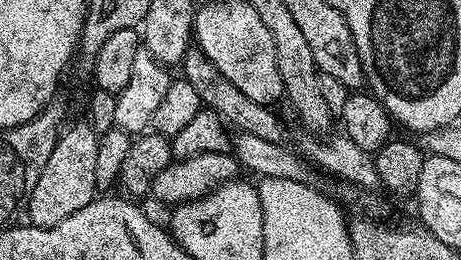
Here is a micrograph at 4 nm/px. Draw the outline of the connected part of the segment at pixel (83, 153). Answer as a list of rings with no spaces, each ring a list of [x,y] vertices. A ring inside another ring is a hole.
[[[68,125],[55,141],[53,152],[49,152],[49,160],[41,168],[37,176],[37,184],[33,184],[33,192],[29,195],[25,203],[25,214],[29,217],[30,225],[40,226],[41,228],[53,228],[61,224],[68,216],[73,216],[73,212],[81,212],[85,204],[89,204],[97,196],[97,187],[95,185],[95,176],[97,174],[97,148],[99,147],[100,135],[91,129],[90,125],[83,126]]]

